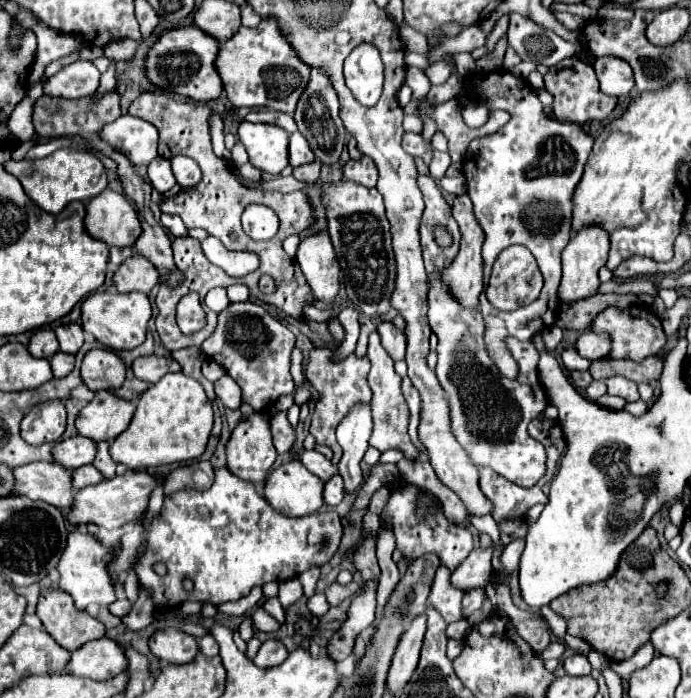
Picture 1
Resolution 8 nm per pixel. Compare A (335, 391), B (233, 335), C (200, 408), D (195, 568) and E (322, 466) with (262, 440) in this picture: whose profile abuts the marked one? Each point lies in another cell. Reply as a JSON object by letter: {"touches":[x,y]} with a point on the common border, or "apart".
{"A":"apart","B":{"touches":[263,409]},"C":"apart","D":{"touches":[238,476]},"E":"apart"}

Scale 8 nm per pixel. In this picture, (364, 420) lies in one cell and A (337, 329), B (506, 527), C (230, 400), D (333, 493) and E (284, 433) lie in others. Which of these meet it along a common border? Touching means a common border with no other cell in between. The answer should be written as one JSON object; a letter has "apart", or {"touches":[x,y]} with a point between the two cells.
{"A":"apart","B":"apart","C":"apart","D":{"touches":[343,482]},"E":"apart"}

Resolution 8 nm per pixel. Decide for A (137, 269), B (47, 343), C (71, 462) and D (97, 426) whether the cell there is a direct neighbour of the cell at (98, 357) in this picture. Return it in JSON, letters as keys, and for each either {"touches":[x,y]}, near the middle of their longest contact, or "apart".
{"A":"apart","B":"apart","C":"apart","D":{"touches":[102,389]}}

